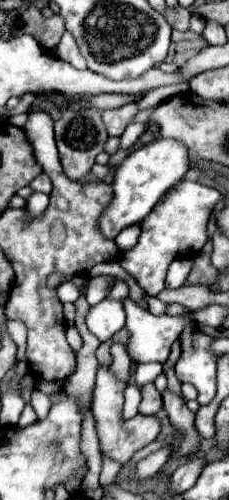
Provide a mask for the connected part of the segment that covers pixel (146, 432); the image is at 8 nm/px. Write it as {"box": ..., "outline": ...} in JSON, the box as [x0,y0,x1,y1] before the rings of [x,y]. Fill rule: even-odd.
{"box":[93,367,161,465],"outline":[[[99,367],[97,371],[97,383],[95,383],[95,391],[93,391],[93,417],[97,421],[95,429],[97,429],[97,437],[99,437],[99,447],[101,447],[101,455],[107,459],[113,459],[121,465],[129,463],[129,459],[143,449],[145,445],[149,445],[151,441],[155,441],[155,437],[161,431],[159,419],[157,417],[145,417],[145,415],[135,415],[133,419],[125,421],[121,417],[123,411],[123,389],[125,383],[119,383],[109,367]]]}

